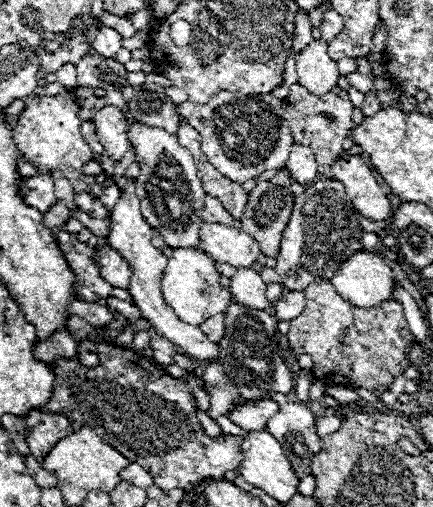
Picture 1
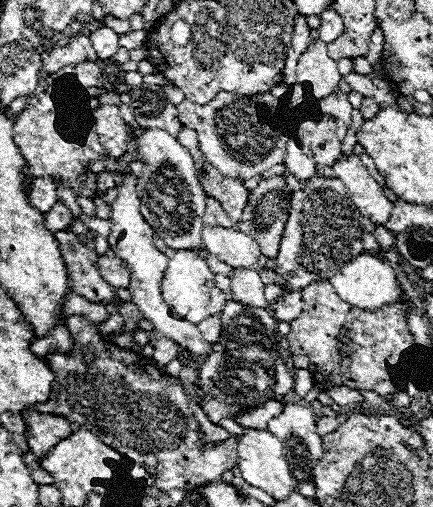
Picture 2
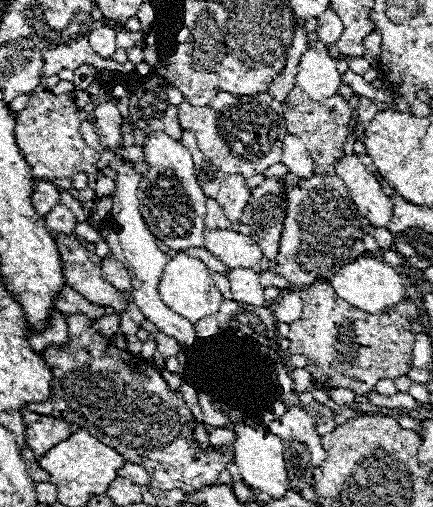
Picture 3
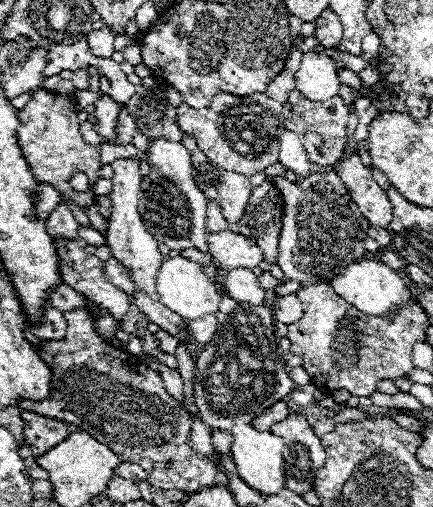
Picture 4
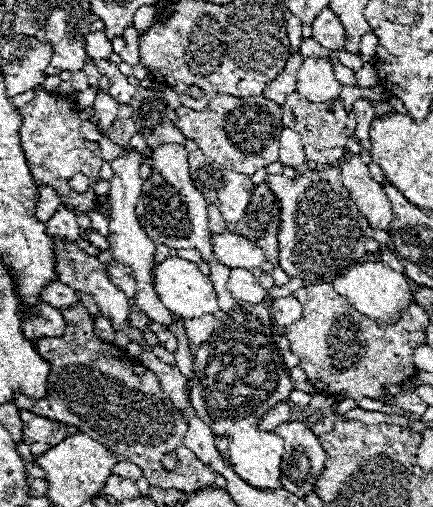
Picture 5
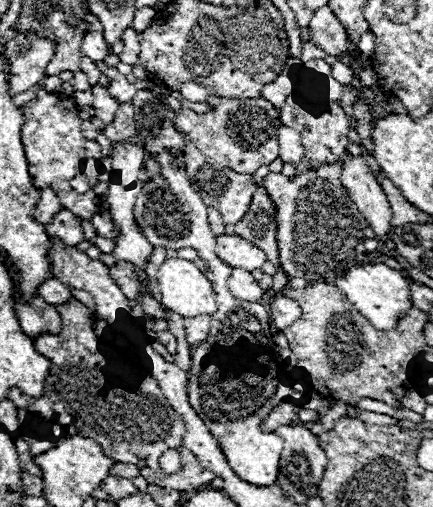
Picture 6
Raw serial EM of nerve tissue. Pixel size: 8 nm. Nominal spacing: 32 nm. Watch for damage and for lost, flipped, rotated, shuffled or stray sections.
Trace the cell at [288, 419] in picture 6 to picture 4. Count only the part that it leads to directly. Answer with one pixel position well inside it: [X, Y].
[278, 412]

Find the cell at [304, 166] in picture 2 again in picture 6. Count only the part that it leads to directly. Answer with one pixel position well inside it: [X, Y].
[291, 150]

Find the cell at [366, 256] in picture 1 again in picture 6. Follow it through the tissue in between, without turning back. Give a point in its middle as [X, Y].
[377, 291]

